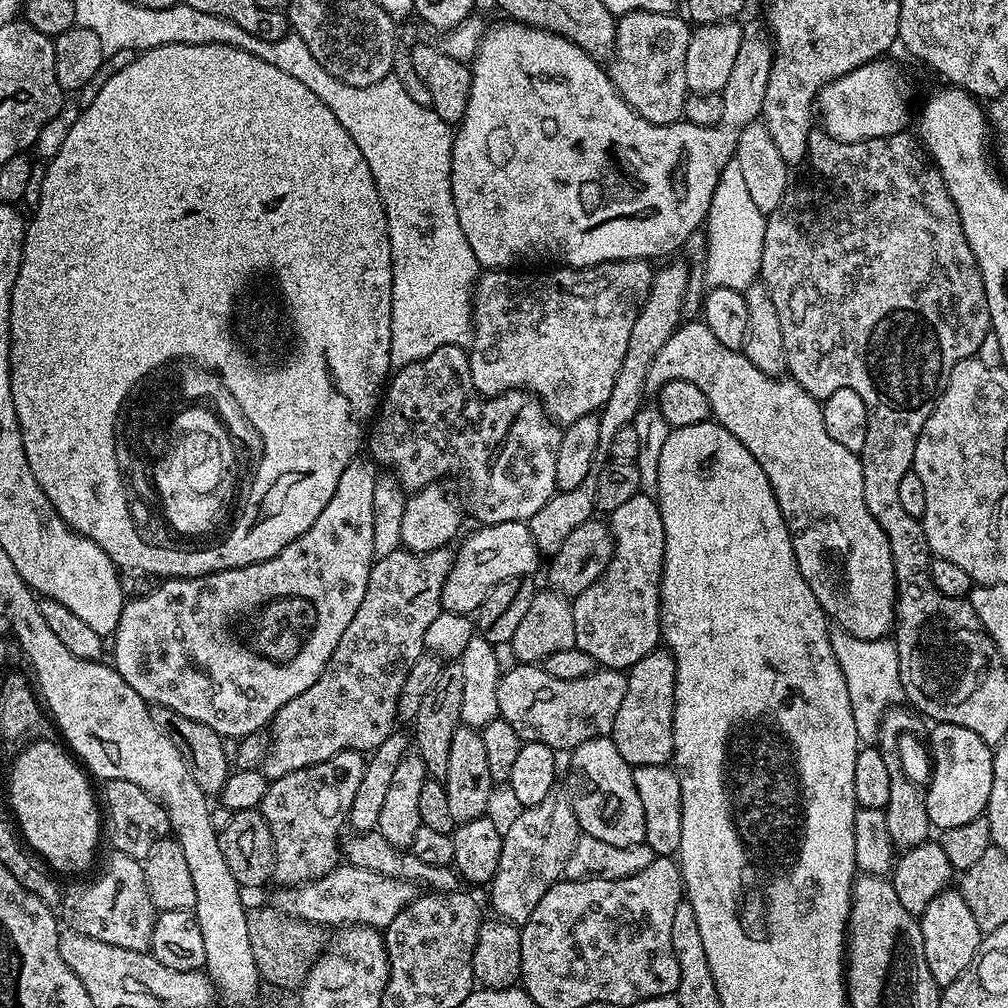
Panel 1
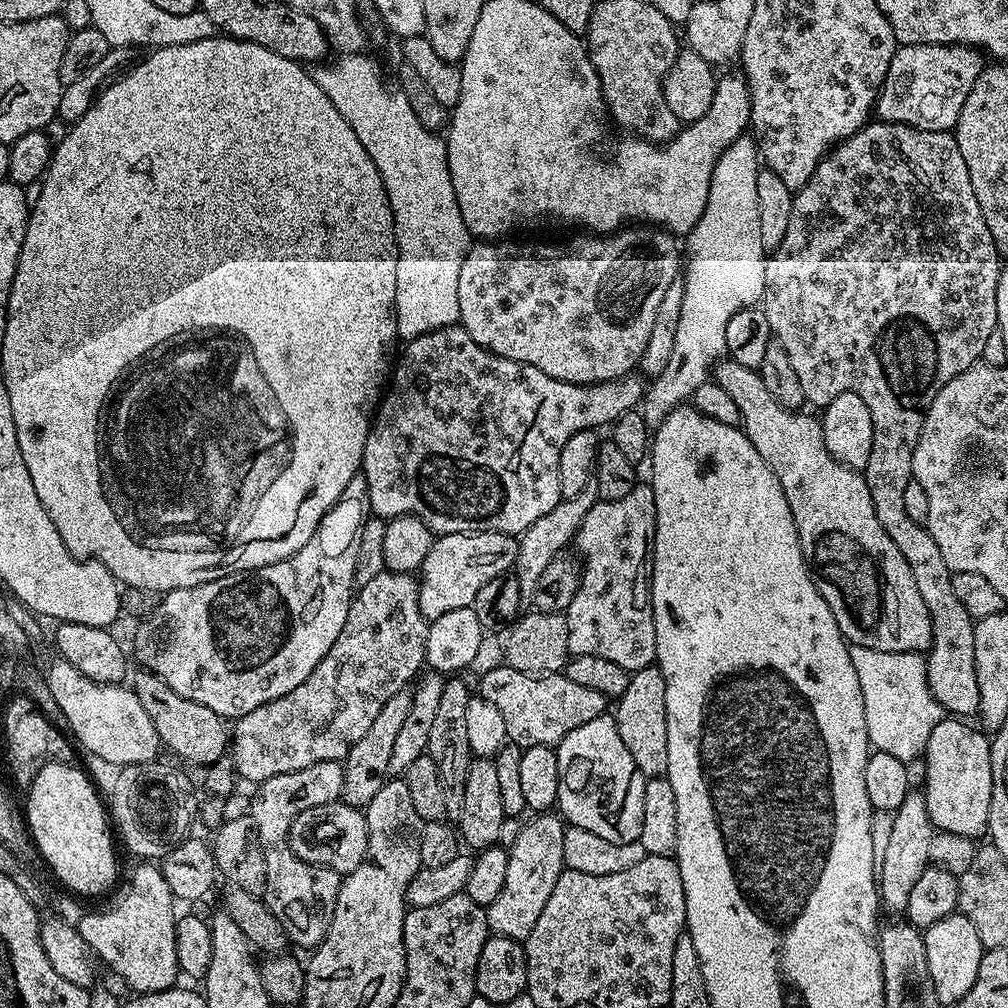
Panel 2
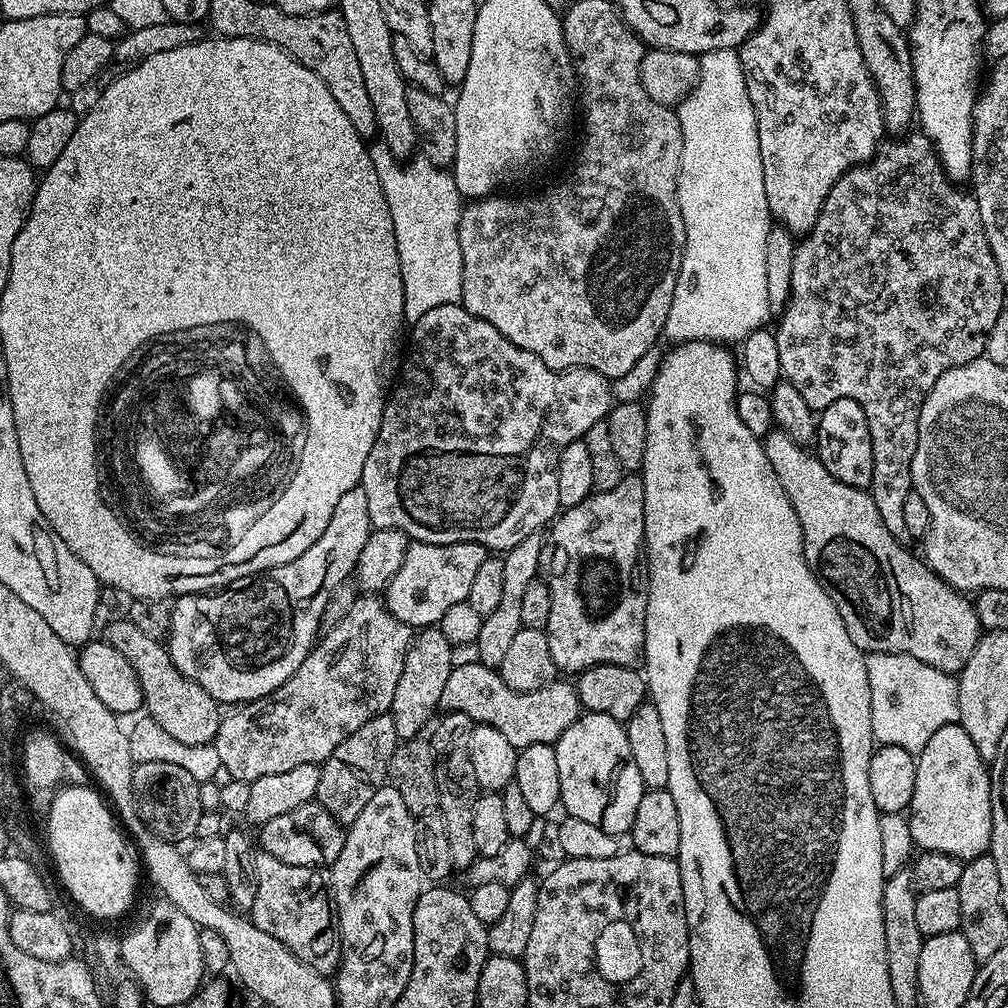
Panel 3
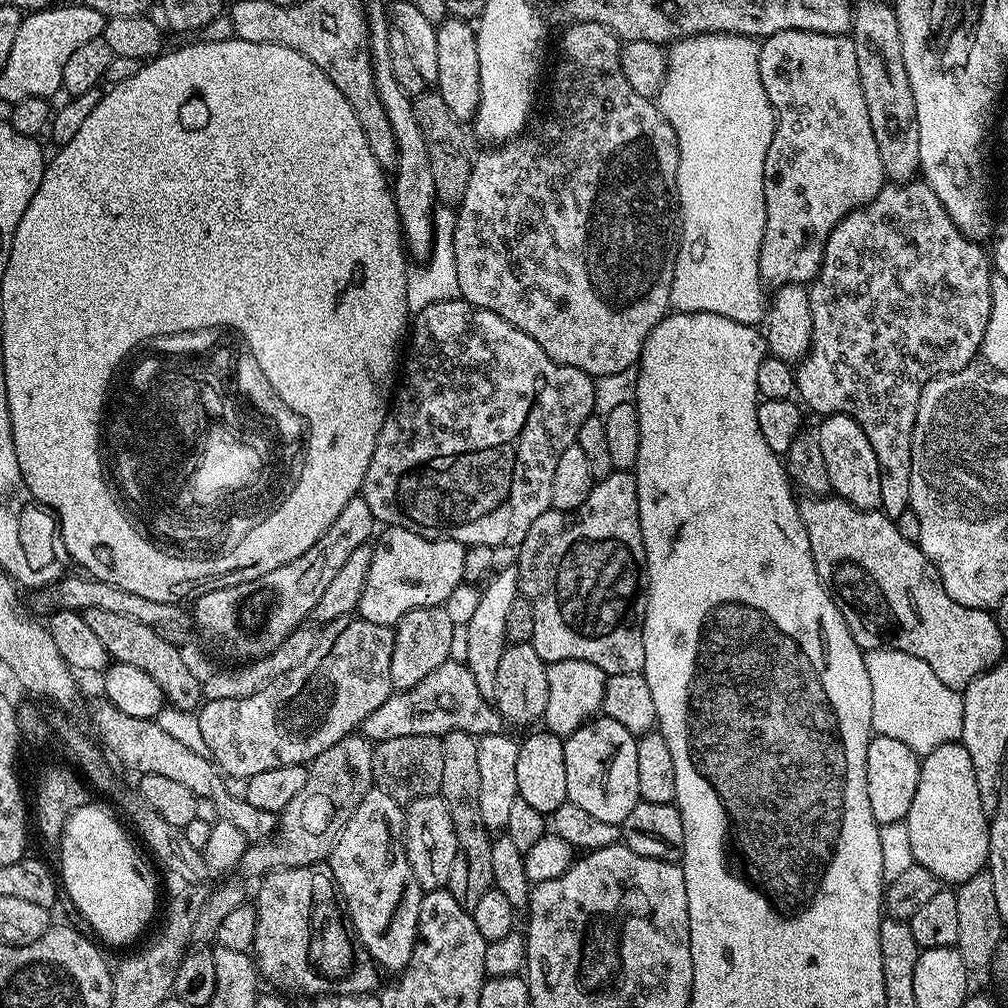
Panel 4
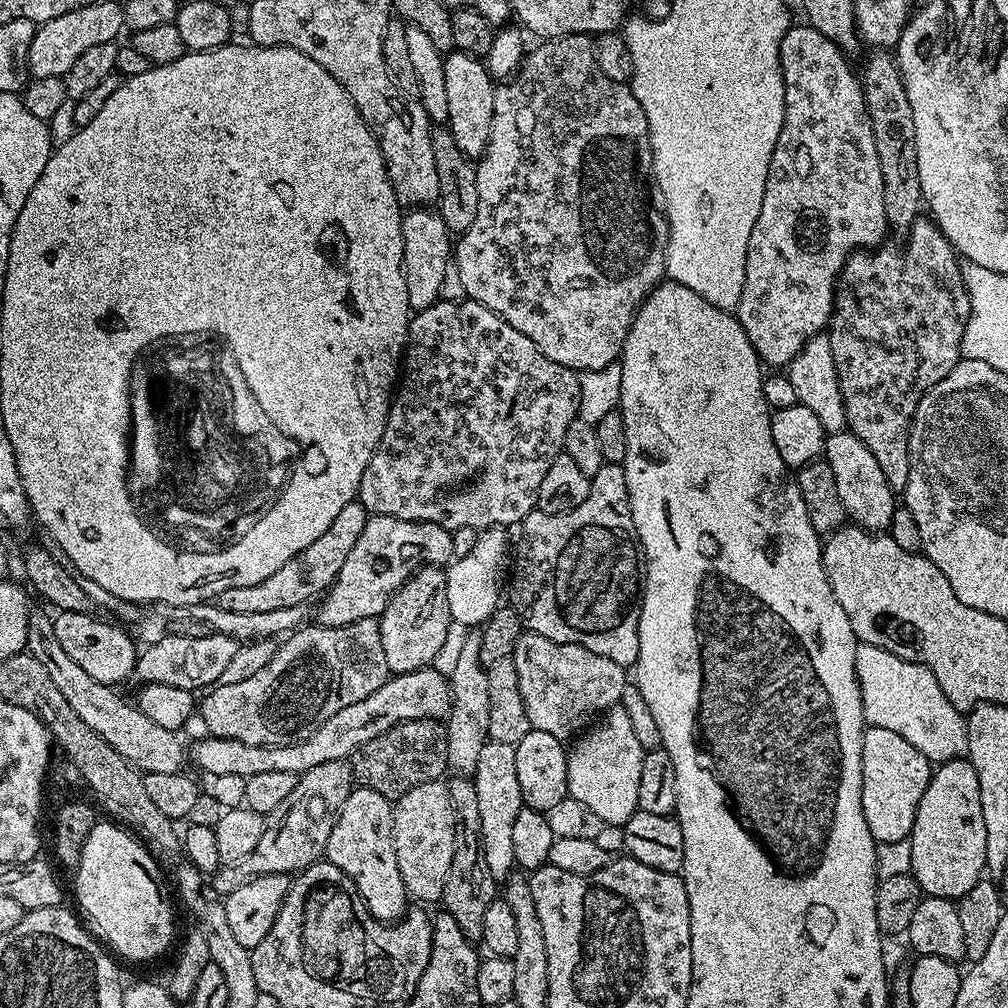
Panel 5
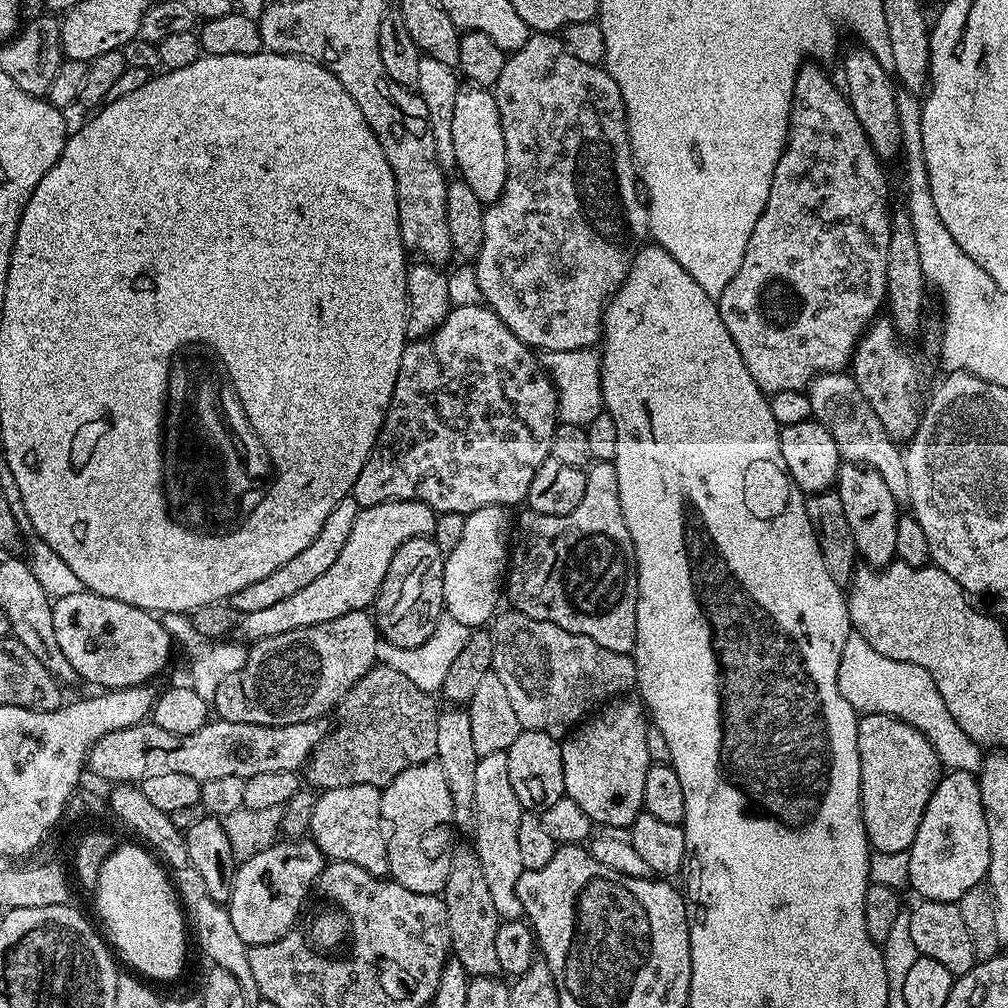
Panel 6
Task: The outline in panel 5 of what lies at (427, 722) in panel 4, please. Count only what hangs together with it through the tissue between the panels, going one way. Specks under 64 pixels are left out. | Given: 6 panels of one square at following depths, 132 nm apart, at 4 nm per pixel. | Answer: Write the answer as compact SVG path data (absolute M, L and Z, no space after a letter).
M434 666L419 668L413 672L402 672L399 674L389 675L387 682L378 686L374 694L362 698L362 702L354 702L354 706L346 706L338 710L331 718L326 718L310 738L299 740L293 744L283 744L282 746L250 746L246 742L237 740L219 740L217 736L211 734L205 735L205 740L200 740L196 745L191 745L190 760L197 764L202 771L208 772L209 777L218 774L242 774L245 778L254 774L262 774L273 770L286 770L297 774L306 770L314 770L314 766L322 766L322 762L334 762L335 760L348 760L355 757L356 752L366 742L386 734L394 726L402 722L411 720L438 720L443 721L447 717L448 711L452 708L452 686L448 683L448 677L437 671Z

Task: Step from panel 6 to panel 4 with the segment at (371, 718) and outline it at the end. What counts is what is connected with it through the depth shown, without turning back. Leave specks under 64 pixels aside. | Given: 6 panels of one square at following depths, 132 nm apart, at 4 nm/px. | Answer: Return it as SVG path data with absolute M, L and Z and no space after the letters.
M407 736L379 741L372 754L372 779L401 806L423 796L434 796L442 786L442 739L438 736Z

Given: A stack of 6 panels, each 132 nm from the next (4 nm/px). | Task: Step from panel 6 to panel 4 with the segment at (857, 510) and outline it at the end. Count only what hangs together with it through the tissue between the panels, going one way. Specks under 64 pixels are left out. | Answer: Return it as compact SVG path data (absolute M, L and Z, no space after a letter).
M846 414L826 416L819 422L820 429L815 429L814 435L818 446L822 446L822 459L826 462L826 474L830 474L832 492L858 510L877 511L882 502L882 474L878 470L878 458L874 458L870 438L866 438L862 426Z

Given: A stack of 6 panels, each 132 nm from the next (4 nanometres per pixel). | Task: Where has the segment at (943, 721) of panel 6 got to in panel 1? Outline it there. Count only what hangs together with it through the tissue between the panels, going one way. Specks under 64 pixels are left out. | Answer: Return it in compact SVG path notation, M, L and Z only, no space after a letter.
M839 626L829 631L828 637L834 650L834 658L838 658L838 666L842 666L846 690L850 690L850 711L854 713L854 730L858 730L861 745L875 745L880 734L880 721L884 719L889 709L901 703L904 695L895 643L888 638L858 638Z

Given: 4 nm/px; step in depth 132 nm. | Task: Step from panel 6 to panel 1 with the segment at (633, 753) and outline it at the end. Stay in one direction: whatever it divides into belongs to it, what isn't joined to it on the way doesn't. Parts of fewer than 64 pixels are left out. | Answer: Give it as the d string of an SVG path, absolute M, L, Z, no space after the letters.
M599 736L571 749L570 756L573 764L570 795L581 833L623 848L645 843L648 827L642 798L638 798L638 790L634 786L633 767L626 763L622 754L618 754L618 746L614 746L609 737Z

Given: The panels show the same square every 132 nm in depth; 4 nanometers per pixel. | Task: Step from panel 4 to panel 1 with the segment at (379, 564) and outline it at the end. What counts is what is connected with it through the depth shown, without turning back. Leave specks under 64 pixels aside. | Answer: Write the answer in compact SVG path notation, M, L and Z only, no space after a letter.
M515 520L485 524L477 529L473 536L465 535L464 545L455 549L452 569L446 578L446 586L442 586L440 607L445 612L475 613L482 606L486 594L490 594L498 582L515 576L532 576L535 568L542 563L527 523Z

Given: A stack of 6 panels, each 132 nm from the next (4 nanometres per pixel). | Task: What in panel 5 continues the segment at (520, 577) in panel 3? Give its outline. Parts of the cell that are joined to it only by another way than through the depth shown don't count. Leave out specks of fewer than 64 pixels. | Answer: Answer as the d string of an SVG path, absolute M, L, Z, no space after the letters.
M469 631L466 643L462 645L458 663L448 676L448 683L452 686L452 708L446 717L448 766L453 773L471 777L478 766L482 746L488 744L490 726L490 682L488 669L480 657L479 631Z

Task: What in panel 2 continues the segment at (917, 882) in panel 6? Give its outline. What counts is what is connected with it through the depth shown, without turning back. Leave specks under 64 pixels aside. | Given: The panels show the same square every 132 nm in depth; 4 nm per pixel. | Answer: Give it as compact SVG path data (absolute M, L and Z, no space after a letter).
M946 718L934 726L934 734L922 753L924 764L924 785L926 810L932 819L933 829L950 834L962 834L973 838L983 837L988 831L988 811L992 797L992 746L989 737L979 727L971 728L971 723L960 718Z

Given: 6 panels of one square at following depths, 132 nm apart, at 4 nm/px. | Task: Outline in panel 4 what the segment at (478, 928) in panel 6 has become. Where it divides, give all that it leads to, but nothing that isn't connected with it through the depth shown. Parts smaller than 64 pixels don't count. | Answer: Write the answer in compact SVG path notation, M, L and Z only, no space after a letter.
M448 732L442 737L442 786L439 796L446 802L446 810L450 810L450 818L454 822L456 835L456 853L454 866L450 870L450 878L446 891L454 894L458 906L471 910L478 906L482 894L493 887L490 870L490 846L492 840L488 827L482 822L482 810L478 810L478 746L477 737L469 732Z

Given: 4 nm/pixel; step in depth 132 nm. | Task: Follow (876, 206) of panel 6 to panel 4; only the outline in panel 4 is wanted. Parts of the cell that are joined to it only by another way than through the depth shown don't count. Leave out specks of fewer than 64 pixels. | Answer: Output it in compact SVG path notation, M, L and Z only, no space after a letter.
M786 30L767 37L760 44L758 58L758 74L762 78L762 86L766 90L766 98L776 112L776 129L770 142L770 150L766 150L764 163L764 197L766 198L766 226L764 241L760 247L760 279L765 285L781 284L807 285L818 274L822 266L822 254L826 250L826 242L838 226L842 218L846 218L856 208L868 204L876 197L886 183L882 158L878 158L878 142L874 142L874 130L870 130L870 114L866 114L866 98L862 94L862 82L858 78L858 57L854 54L854 42L851 35L831 36L822 32L806 30Z

